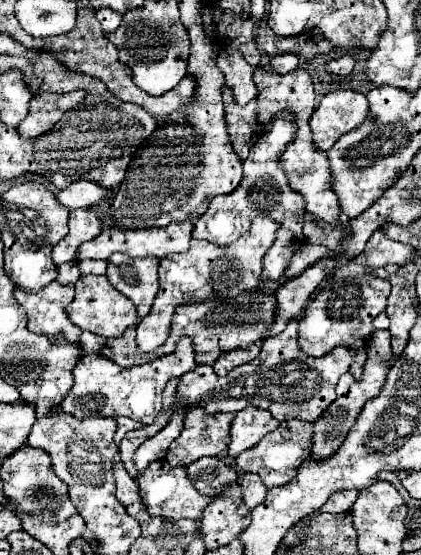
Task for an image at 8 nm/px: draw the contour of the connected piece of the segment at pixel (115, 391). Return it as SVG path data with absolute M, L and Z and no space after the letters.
M181 337L173 355L159 357L151 363L123 369L109 359L103 359L97 353L85 353L83 359L75 365L73 377L75 383L69 393L59 403L57 411L75 415L77 419L89 417L131 417L143 425L149 425L163 407L163 389L169 379L183 377L185 373L197 367L193 359L193 343L189 337Z

